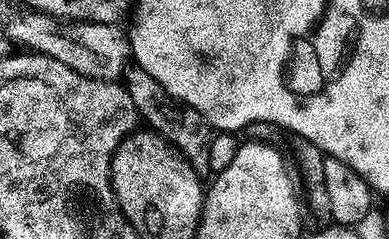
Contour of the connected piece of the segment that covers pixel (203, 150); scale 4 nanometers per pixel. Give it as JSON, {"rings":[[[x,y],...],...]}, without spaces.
{"rings":[[[134,68],[128,74],[127,88],[131,99],[137,108],[138,118],[145,121],[150,130],[158,133],[165,141],[169,141],[180,153],[187,159],[187,163],[191,163],[191,167],[199,175],[209,173],[209,144],[213,138],[214,130],[203,119],[203,115],[199,115],[199,111],[195,111],[191,107],[181,104],[171,95],[167,95],[167,91],[163,91],[163,87],[159,87],[159,83],[155,83],[155,79],[151,79],[151,75],[147,75],[147,71]]]}

